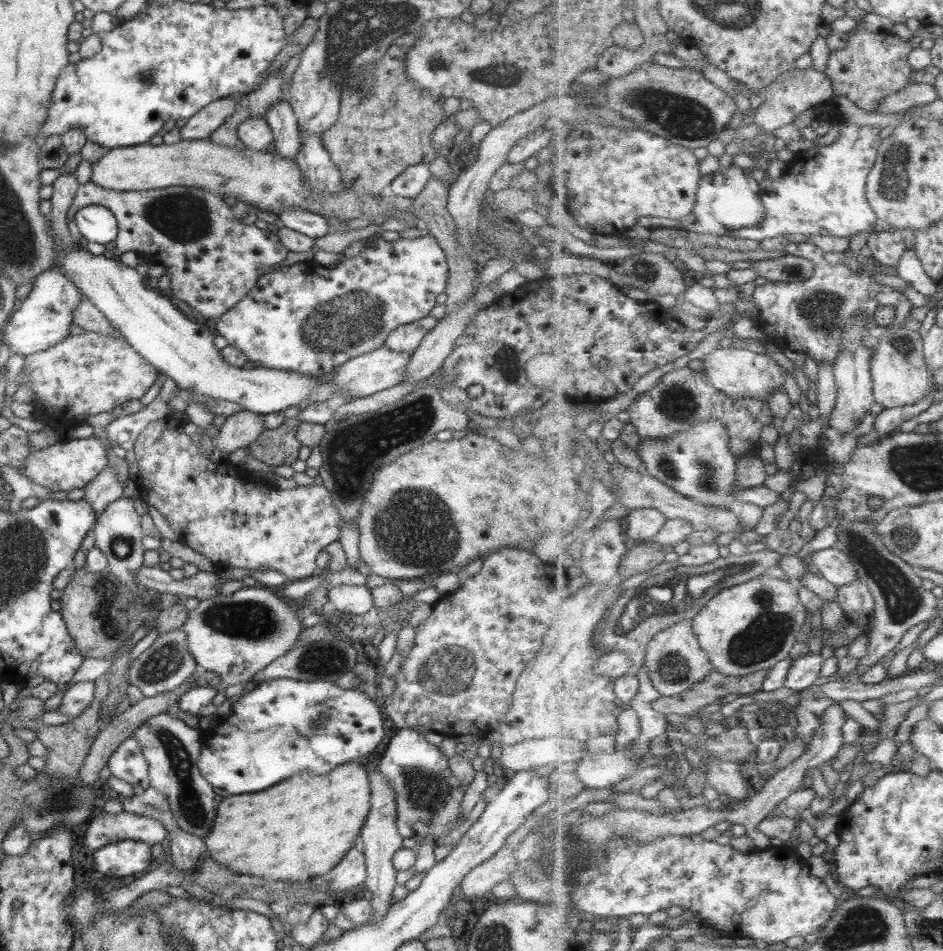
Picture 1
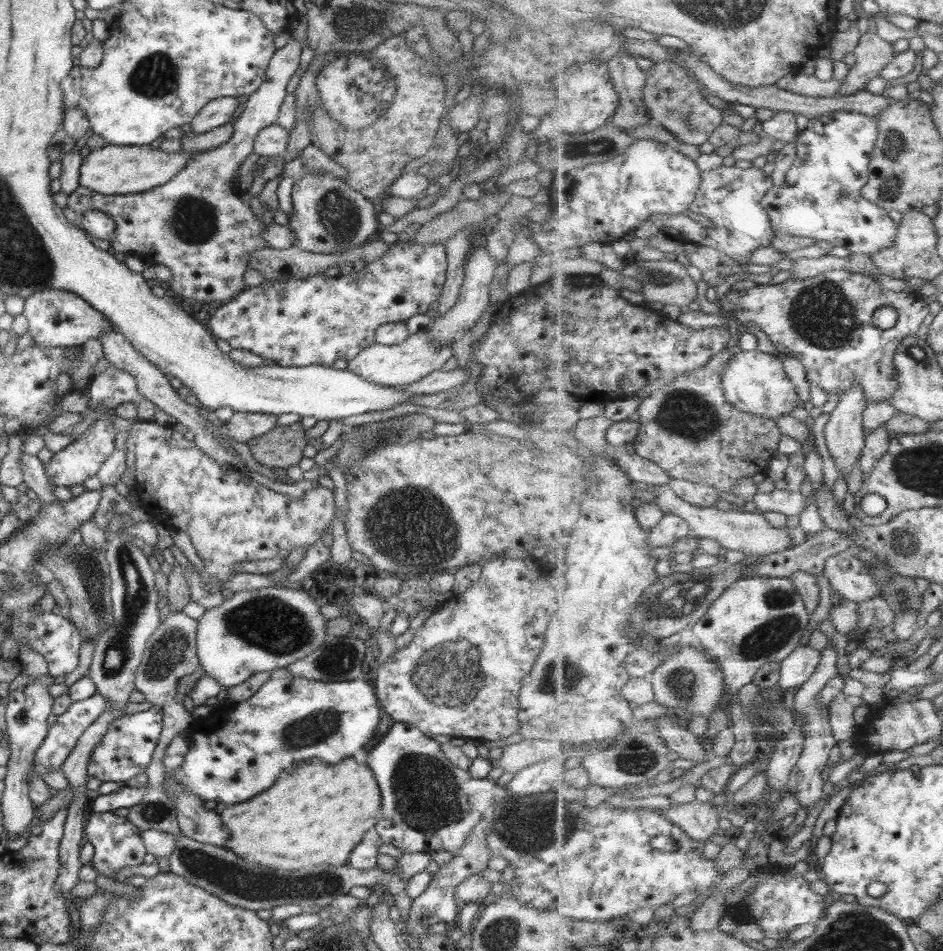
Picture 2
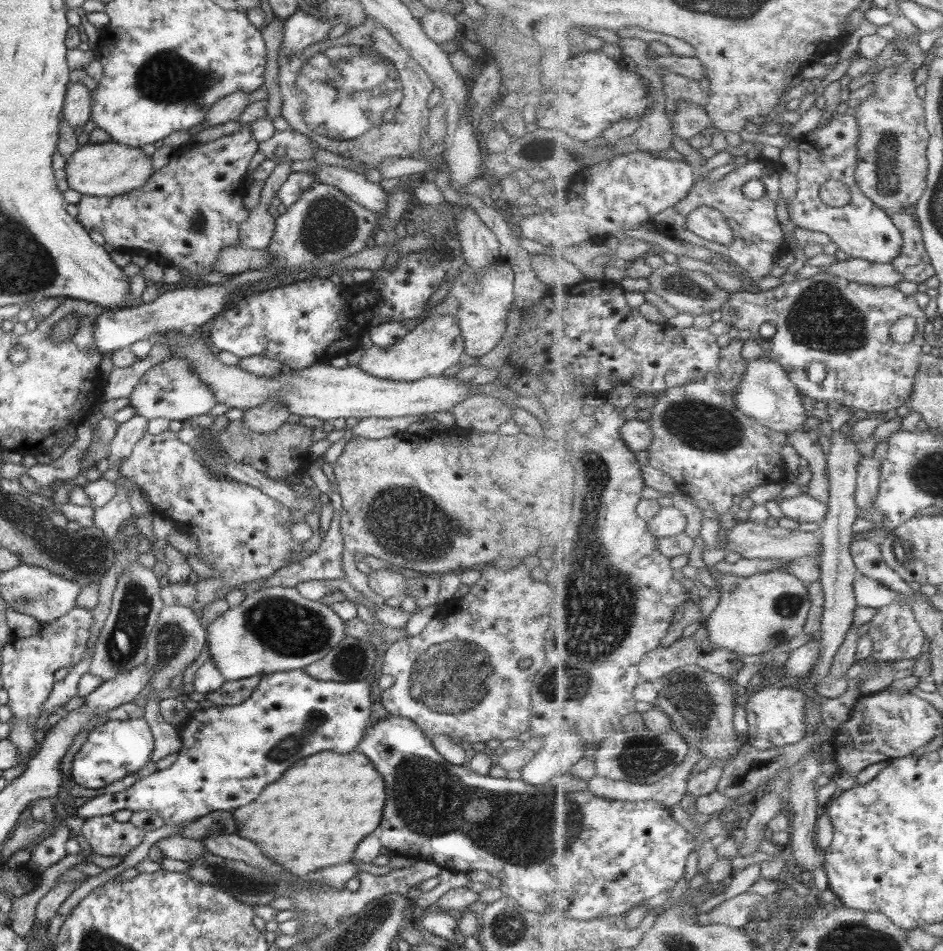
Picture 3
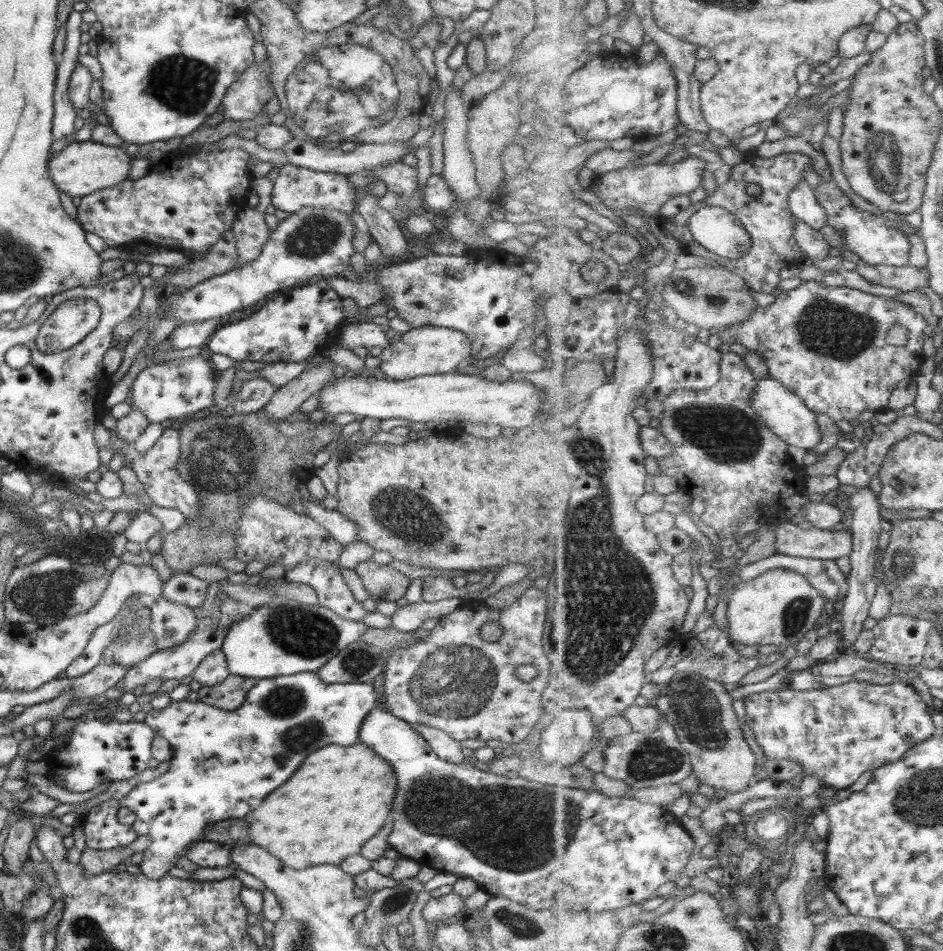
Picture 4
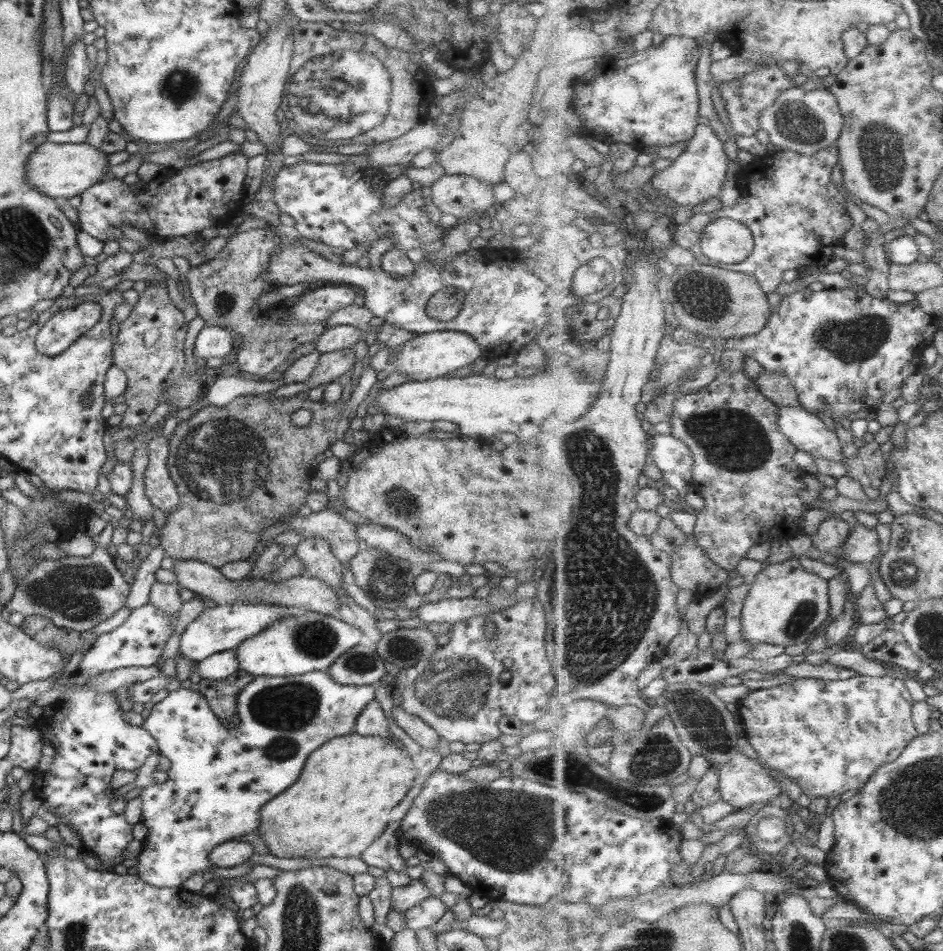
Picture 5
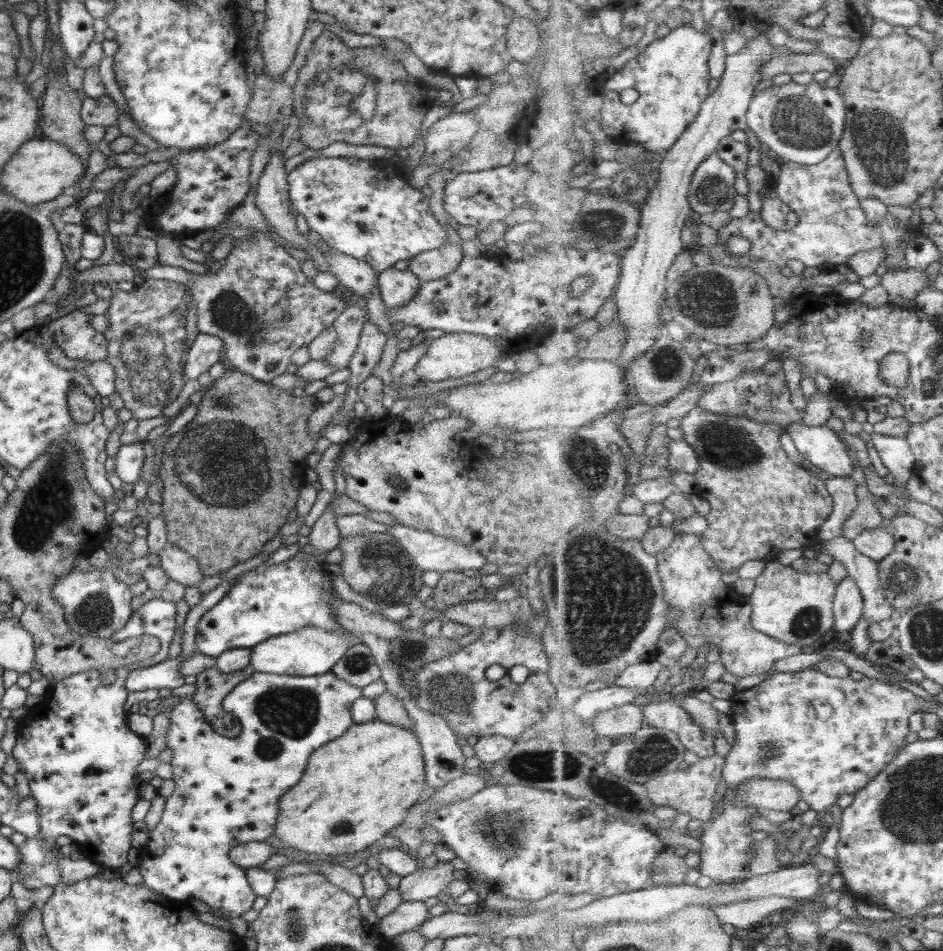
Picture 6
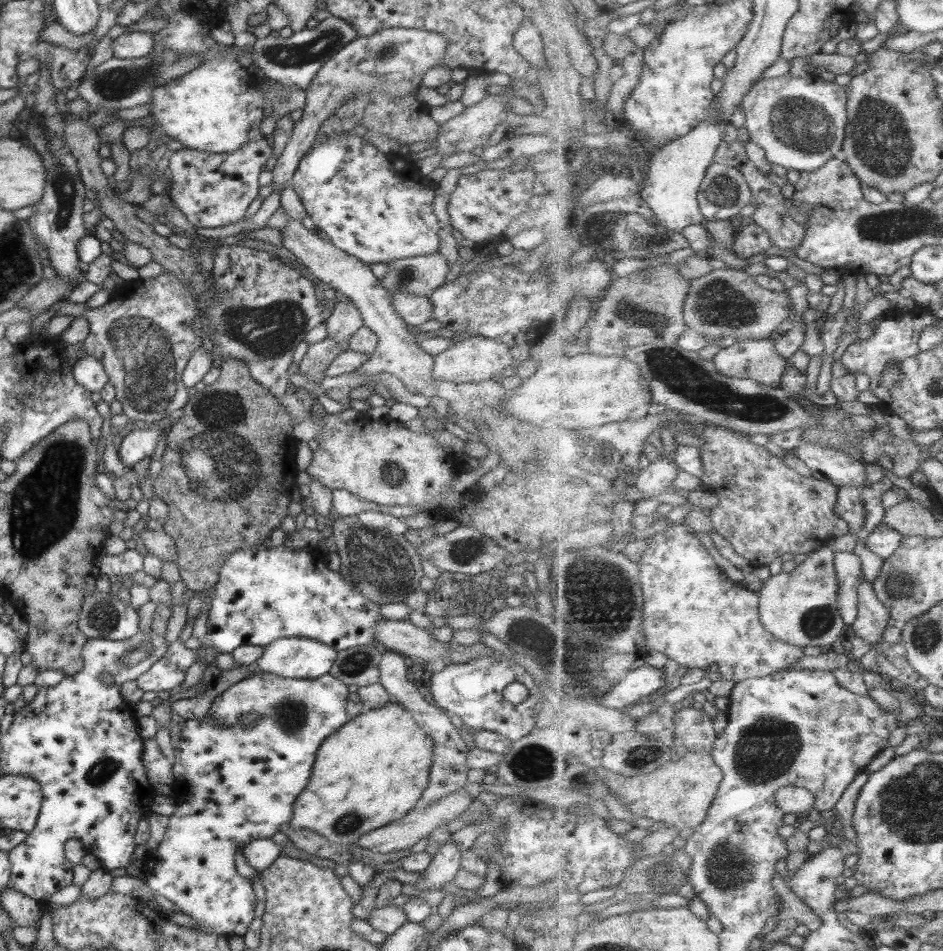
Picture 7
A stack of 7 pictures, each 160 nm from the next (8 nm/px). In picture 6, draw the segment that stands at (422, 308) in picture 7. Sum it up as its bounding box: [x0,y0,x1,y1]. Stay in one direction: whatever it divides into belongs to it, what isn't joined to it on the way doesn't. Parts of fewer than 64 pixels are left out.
[377,269,420,308]

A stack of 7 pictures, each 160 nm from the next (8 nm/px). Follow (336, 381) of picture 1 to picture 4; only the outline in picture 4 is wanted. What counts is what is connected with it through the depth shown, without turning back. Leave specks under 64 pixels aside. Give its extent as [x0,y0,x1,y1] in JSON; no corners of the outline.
[376,326,470,381]

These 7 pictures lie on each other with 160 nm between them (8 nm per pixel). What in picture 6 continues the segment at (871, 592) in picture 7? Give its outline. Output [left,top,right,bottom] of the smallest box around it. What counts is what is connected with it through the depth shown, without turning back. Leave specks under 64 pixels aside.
[815,535,895,623]

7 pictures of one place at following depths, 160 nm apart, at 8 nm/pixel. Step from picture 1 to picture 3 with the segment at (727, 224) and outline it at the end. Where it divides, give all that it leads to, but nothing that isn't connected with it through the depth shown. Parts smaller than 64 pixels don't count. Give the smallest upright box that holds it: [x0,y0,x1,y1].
[653,161,785,284]

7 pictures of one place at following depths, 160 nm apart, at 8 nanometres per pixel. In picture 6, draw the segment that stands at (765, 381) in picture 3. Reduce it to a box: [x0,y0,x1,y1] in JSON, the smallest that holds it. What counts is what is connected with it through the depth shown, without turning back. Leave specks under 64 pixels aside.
[785,420,854,478]

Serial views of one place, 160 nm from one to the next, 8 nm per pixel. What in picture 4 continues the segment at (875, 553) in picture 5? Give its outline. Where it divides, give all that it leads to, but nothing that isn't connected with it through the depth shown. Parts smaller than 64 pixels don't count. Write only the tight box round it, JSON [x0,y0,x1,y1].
[776,519,854,560]

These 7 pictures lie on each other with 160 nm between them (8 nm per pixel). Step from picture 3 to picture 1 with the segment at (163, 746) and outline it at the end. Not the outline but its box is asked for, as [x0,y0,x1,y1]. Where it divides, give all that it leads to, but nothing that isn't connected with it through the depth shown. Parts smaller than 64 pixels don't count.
[128,627,196,698]

